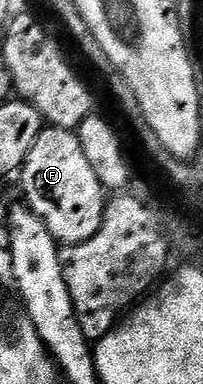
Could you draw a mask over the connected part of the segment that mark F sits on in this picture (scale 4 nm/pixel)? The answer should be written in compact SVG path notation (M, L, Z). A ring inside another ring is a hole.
M44 127L23 163L22 176L27 207L43 219L49 234L60 245L80 244L97 234L103 221L105 189L93 174L93 166L89 166L89 158L85 158L85 150L81 150L78 135L72 129Z

